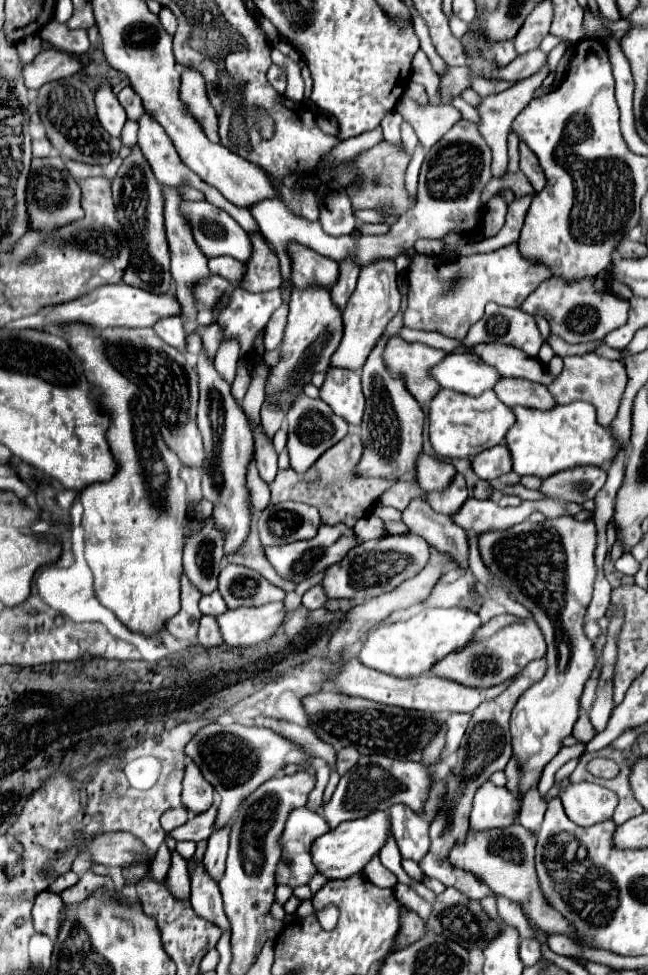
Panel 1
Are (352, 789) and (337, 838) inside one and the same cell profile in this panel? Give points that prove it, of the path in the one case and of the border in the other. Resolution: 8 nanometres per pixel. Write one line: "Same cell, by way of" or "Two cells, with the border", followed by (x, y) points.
Two cells, with the border (332, 829), (337, 828), (337, 826), (340, 826), (343, 822), (358, 820), (359, 818), (365, 818), (365, 816), (368, 816), (373, 812), (387, 812)

